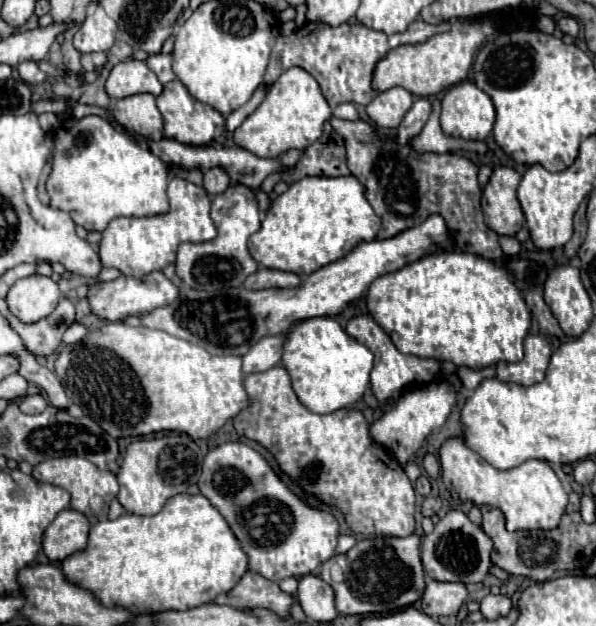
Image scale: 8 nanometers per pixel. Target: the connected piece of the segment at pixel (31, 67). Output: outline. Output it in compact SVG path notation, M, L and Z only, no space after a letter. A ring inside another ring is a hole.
M23 61L23 63L17 67L17 71L19 71L19 75L21 75L21 79L23 79L25 83L43 83L45 77L47 77L47 75L37 67L35 61Z

